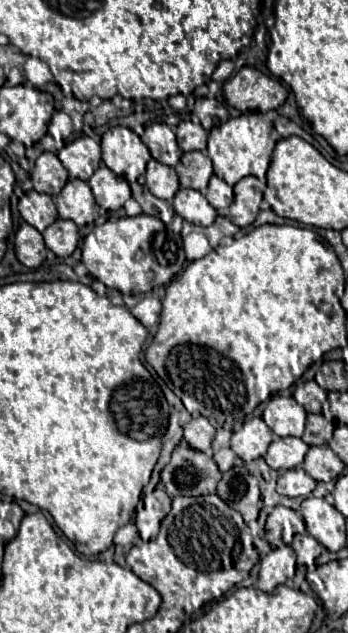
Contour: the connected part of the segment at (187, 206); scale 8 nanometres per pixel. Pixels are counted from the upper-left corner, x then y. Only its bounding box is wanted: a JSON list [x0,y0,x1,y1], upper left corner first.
[174,188,216,226]

